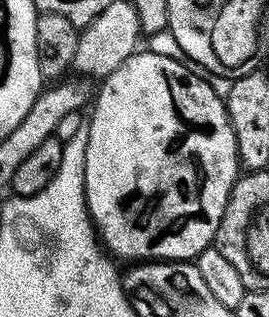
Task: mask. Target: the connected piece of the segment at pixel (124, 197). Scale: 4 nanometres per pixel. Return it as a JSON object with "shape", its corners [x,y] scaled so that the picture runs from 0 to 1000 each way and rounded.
{"shape":[[[517,155],[364,265],[335,350],[338,375],[331,363],[331,385],[320,391],[331,457],[316,457],[316,621],[323,669],[338,678],[338,700],[353,707],[379,776],[431,820],[721,823],[736,817],[766,779],[796,770],[799,738],[822,710],[822,685],[836,672],[836,647],[851,634],[877,565],[896,549],[874,410],[851,382],[833,312],[807,306],[807,293],[792,293],[781,268],[747,256],[747,243],[717,243],[717,230],[688,218],[688,205],[639,192],[632,180],[595,180],[587,167],[569,167],[554,155]]]}

